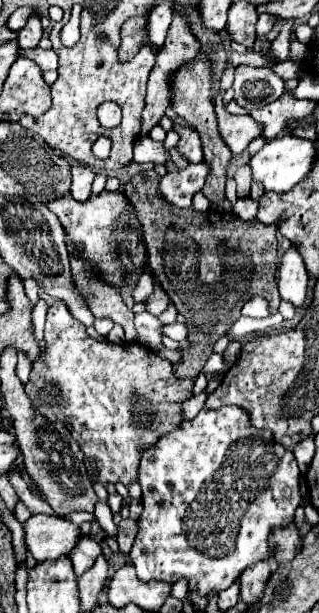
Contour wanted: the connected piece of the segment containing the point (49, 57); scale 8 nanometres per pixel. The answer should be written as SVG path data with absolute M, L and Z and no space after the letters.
M39 46L34 49L29 49L29 52L25 50L19 50L21 56L27 56L31 60L35 60L43 70L57 70L59 64L57 64L57 54L53 49L42 49Z

